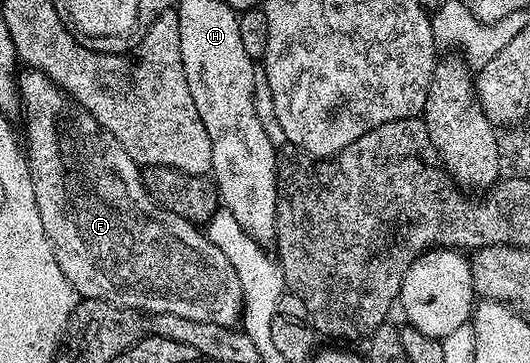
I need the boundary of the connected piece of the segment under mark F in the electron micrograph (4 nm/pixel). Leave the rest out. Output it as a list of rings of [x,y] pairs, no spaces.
[[[24,73],[17,76],[22,120],[24,119],[24,135],[28,138],[26,158],[28,167],[32,170],[34,197],[38,205],[38,217],[42,217],[42,229],[46,229],[46,237],[54,249],[54,257],[58,261],[58,269],[66,273],[66,281],[75,289],[77,296],[86,299],[101,299],[112,303],[115,307],[126,307],[130,311],[141,313],[174,313],[178,317],[190,317],[190,321],[210,321],[214,325],[236,327],[241,322],[241,312],[244,309],[242,285],[239,284],[238,273],[231,265],[229,258],[219,249],[218,245],[208,239],[207,234],[197,224],[188,219],[178,217],[166,209],[162,209],[150,197],[144,187],[141,168],[132,160],[130,153],[122,149],[118,137],[110,133],[86,110],[78,107],[68,98],[63,90],[52,83],[48,77],[39,73]]]

